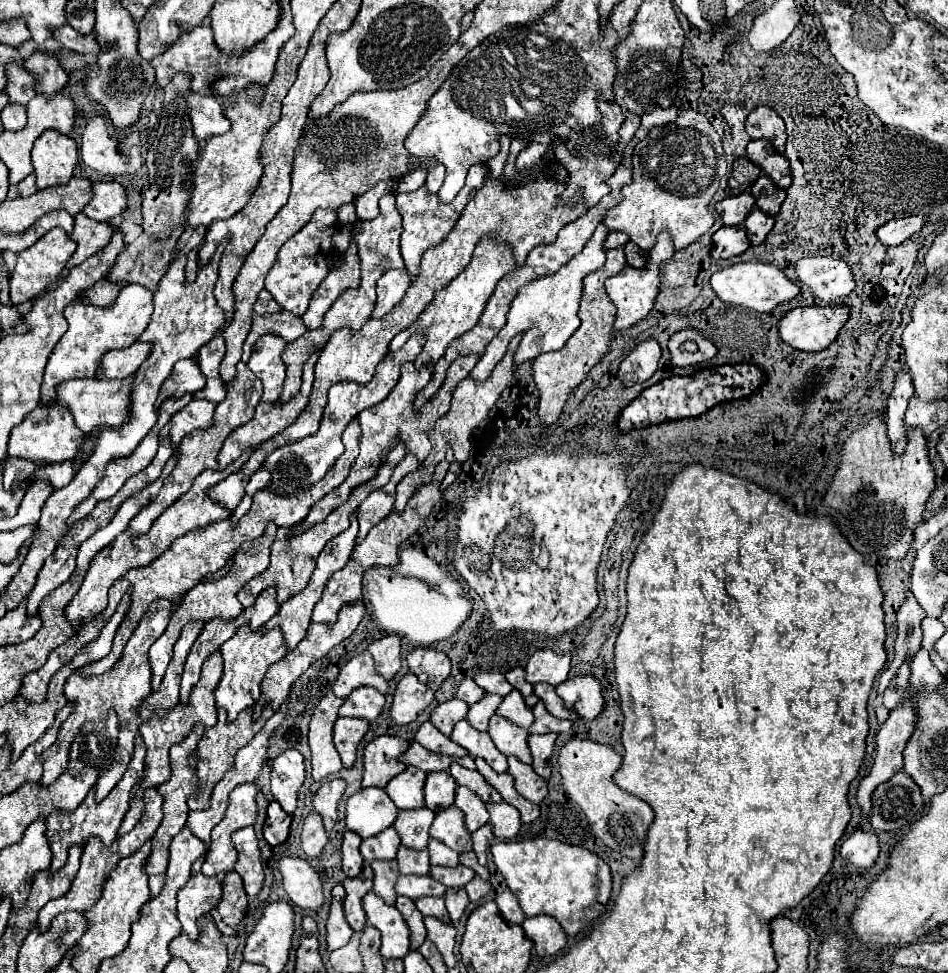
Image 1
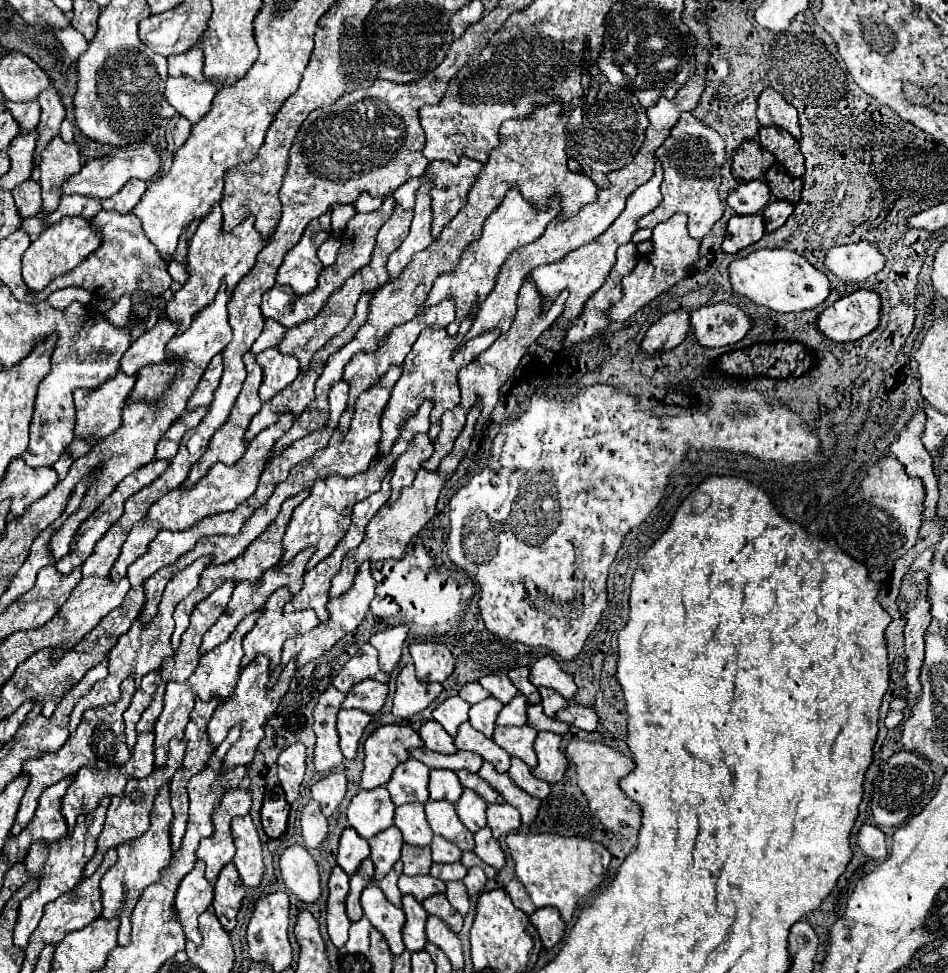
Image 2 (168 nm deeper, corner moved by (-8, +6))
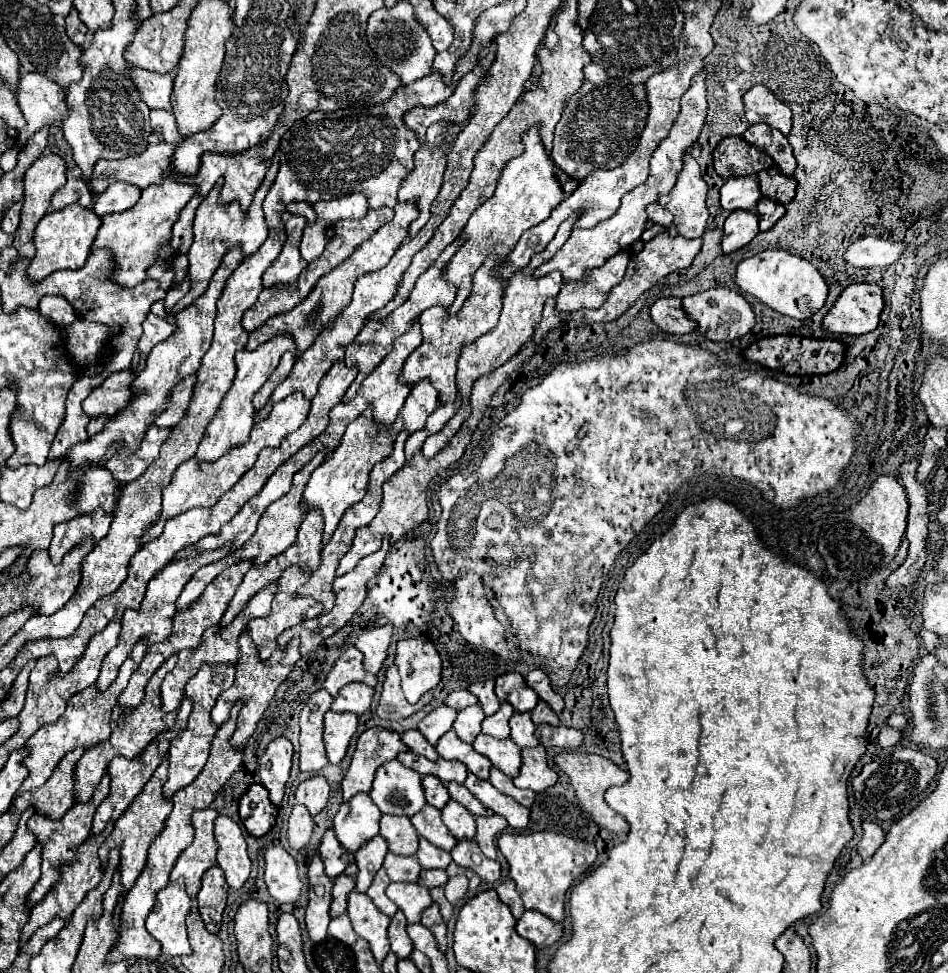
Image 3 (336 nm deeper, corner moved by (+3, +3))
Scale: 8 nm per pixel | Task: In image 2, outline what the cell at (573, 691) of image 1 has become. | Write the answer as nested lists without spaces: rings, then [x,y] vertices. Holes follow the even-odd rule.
[[[569,701],[569,713],[573,715],[571,723],[577,727],[577,729],[583,729],[583,731],[595,731],[597,727],[597,713],[593,707],[583,707],[583,705],[577,705],[575,701]]]

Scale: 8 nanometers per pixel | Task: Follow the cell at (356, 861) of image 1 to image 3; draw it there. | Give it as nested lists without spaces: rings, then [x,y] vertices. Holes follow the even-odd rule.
[[[330,828],[330,830],[324,834],[318,852],[320,852],[320,858],[322,858],[324,866],[326,866],[326,874],[328,874],[332,880],[334,880],[338,874],[342,874],[348,864],[354,864],[354,862],[356,862],[356,860],[354,860],[354,854],[352,854],[350,850],[346,850],[346,848],[338,842],[334,828]]]

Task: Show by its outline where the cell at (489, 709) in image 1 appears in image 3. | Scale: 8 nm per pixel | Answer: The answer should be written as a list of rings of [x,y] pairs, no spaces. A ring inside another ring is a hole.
[[[480,704],[468,706],[468,708],[464,708],[464,710],[458,712],[458,718],[456,718],[456,722],[454,722],[454,730],[456,730],[456,734],[458,734],[464,742],[472,744],[474,738],[480,734],[480,724],[482,724],[484,718],[486,718],[486,714],[482,712]]]

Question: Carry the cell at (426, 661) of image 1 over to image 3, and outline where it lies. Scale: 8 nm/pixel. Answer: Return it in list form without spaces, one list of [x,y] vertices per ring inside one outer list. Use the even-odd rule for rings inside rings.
[[[422,638],[400,640],[396,648],[396,666],[402,678],[402,690],[410,702],[440,682],[442,662],[434,644]]]

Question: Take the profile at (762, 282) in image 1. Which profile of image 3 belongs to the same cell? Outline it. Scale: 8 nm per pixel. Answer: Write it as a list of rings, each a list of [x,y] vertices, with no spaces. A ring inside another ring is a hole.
[[[764,250],[752,258],[742,260],[736,266],[734,282],[742,292],[758,298],[762,304],[790,318],[810,318],[822,308],[828,296],[828,286],[820,272],[810,262],[784,250]]]

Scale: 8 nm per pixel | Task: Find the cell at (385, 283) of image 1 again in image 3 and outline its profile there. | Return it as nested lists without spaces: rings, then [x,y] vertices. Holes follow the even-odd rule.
[[[434,124],[426,130],[426,142],[418,148],[416,156],[414,156],[414,170],[410,172],[410,176],[404,180],[400,192],[398,192],[398,200],[400,202],[414,202],[418,204],[418,218],[410,224],[410,230],[408,230],[408,236],[404,242],[408,242],[412,236],[418,234],[418,230],[428,222],[428,218],[432,216],[430,214],[430,204],[434,202],[436,194],[438,194],[438,188],[442,186],[442,174],[446,170],[446,154],[450,152],[452,148],[452,142],[456,138],[456,134],[462,130],[462,126],[448,126],[446,124]]]

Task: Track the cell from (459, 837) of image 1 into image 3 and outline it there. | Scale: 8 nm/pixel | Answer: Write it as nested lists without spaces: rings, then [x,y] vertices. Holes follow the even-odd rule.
[[[426,804],[414,818],[410,818],[414,822],[414,828],[418,830],[418,834],[422,838],[426,838],[428,842],[436,844],[438,848],[450,852],[456,846],[456,838],[450,834],[450,830],[446,828],[446,824],[442,822],[442,814],[438,808]]]

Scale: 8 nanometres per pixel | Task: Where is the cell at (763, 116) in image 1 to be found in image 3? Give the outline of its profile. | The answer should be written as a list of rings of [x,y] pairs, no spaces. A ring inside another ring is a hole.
[[[758,84],[752,86],[744,94],[744,108],[746,108],[746,118],[750,124],[768,124],[776,130],[780,130],[784,136],[792,128],[792,112],[786,104],[782,104],[766,86]]]

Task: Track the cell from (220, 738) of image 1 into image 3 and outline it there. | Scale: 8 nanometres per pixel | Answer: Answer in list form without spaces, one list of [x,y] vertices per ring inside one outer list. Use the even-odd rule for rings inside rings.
[[[246,630],[240,634],[238,638],[238,644],[240,644],[240,656],[238,656],[238,662],[236,662],[236,680],[234,684],[224,690],[216,702],[216,706],[212,708],[212,722],[216,726],[222,726],[222,722],[228,720],[230,716],[230,708],[240,700],[242,702],[242,710],[238,714],[238,728],[236,732],[232,734],[230,738],[230,746],[232,748],[238,748],[238,750],[244,750],[246,742],[250,740],[250,736],[254,734],[256,730],[256,724],[258,720],[262,718],[262,714],[266,712],[270,700],[274,698],[274,692],[276,688],[286,680],[286,676],[292,672],[292,668],[296,666],[296,662],[300,660],[300,652],[298,652],[298,646],[300,642],[298,640],[292,640],[286,648],[286,652],[282,650],[274,650],[274,654],[268,658],[268,660],[258,660],[258,654],[254,652],[254,642],[250,640],[250,636],[246,634]]]

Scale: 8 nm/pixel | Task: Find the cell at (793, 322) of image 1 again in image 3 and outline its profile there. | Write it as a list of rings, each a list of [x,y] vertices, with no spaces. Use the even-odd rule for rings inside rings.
[[[850,284],[824,316],[824,332],[860,336],[876,330],[884,308],[878,284]]]

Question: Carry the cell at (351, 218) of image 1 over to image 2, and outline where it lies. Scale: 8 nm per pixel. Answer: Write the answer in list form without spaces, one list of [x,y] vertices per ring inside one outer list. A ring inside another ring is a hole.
[[[333,205],[333,209],[331,209],[331,229],[333,229],[333,233],[345,231],[345,225],[353,215],[355,215],[353,205]]]

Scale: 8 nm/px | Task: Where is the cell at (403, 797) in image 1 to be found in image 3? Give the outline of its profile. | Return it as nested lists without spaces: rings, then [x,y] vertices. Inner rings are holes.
[[[398,760],[382,764],[376,772],[370,798],[382,814],[414,816],[426,804],[422,792],[422,776],[406,768]]]

